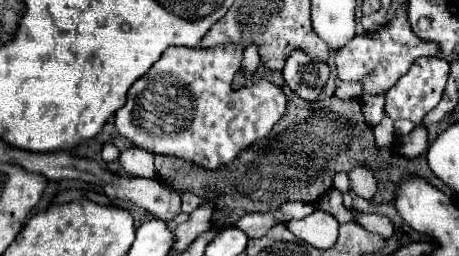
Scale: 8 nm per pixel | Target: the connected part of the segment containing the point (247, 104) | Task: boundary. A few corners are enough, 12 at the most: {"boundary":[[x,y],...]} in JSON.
{"boundary":[[169,49],[115,127],[219,169],[273,129],[283,91],[233,91],[243,51]]}

